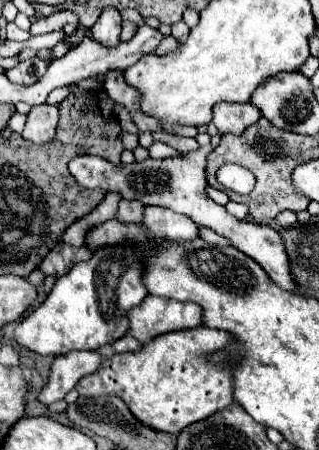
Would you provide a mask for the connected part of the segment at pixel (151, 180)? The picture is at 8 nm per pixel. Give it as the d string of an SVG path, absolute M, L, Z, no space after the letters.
M201 146L197 152L183 154L181 158L165 158L165 160L149 158L149 160L133 162L133 164L127 164L121 168L113 166L105 158L85 154L85 156L77 156L75 160L71 160L69 172L85 188L91 188L91 190L103 188L107 192L119 192L127 200L141 200L145 206L165 206L179 214L189 216L193 222L215 230L217 234L227 238L233 248L237 248L243 254L247 254L249 258L253 258L271 276L271 280L277 286L281 286L283 290L295 292L297 284L293 282L293 276L291 276L291 270L287 264L287 254L283 252L283 242L279 240L277 230L271 226L265 226L265 224L251 222L251 220L237 220L235 216L231 216L225 210L225 206L215 204L207 196L205 160L211 150L213 150L211 146Z

